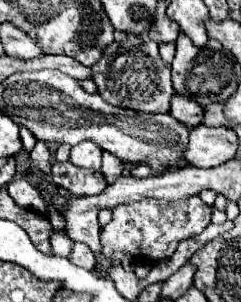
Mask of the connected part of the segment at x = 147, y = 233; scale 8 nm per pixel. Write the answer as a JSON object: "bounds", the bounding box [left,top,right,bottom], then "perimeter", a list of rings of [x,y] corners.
{"bounds":[97,196,213,272],"perimeter":[[[191,196],[177,202],[145,198],[129,204],[119,204],[117,208],[113,208],[113,220],[105,228],[101,228],[103,254],[97,260],[97,270],[101,268],[109,272],[113,252],[127,252],[143,262],[157,262],[163,258],[171,258],[179,242],[201,234],[209,226],[211,212],[213,208],[207,206],[199,196]]]}

